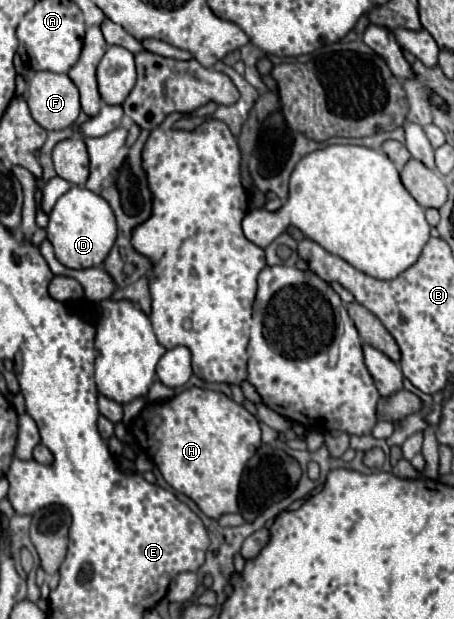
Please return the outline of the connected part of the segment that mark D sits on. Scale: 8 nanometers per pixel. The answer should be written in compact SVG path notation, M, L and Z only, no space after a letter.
M72 186L62 194L50 212L48 240L54 246L58 260L68 268L92 268L106 260L116 240L116 220L110 204L86 186Z

